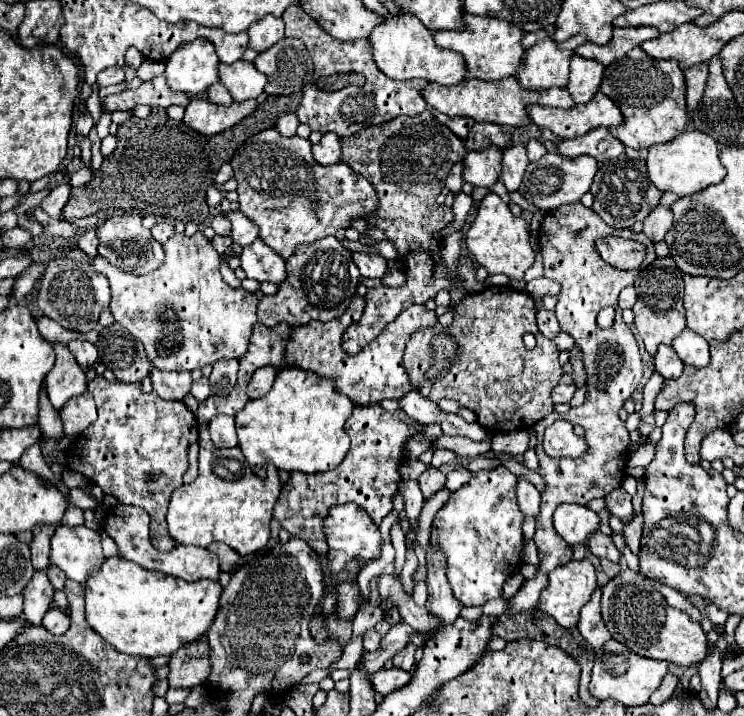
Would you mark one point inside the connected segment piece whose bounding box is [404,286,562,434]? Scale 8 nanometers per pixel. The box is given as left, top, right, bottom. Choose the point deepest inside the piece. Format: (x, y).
(508, 387)

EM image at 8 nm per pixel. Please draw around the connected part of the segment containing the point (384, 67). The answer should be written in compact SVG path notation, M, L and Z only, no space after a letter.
M410 14L388 18L380 26L376 26L376 30L368 38L368 42L372 44L372 54L374 54L378 68L388 78L394 78L394 80L424 78L428 82L438 82L444 86L452 86L452 84L458 84L460 80L468 78L464 56L460 56L458 52L452 52L452 50L436 48L434 34L428 28L424 28L424 24L420 24L420 20L416 20Z

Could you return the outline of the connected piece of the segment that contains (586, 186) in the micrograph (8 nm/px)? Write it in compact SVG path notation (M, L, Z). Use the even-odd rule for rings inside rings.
M546 154L538 162L528 164L518 192L540 210L552 210L552 208L558 208L560 204L578 202L590 190L596 170L598 170L598 162L592 160L592 156L562 158L558 154Z

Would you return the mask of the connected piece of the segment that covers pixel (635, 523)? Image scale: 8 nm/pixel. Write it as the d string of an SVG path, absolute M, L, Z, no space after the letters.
M634 514L634 518L624 524L624 536L626 536L626 546L638 554L640 550L640 534L642 534L642 514Z

